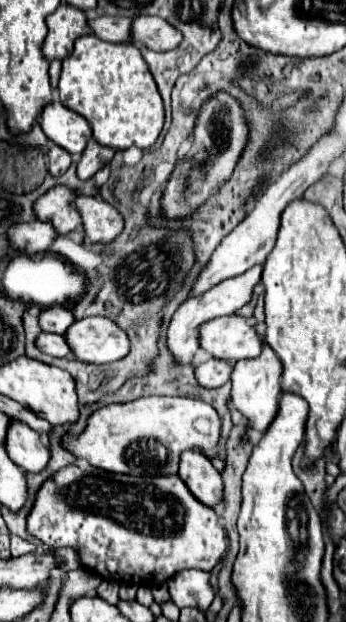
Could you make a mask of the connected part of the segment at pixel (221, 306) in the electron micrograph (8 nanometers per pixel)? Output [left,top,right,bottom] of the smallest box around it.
[168,266,262,364]

